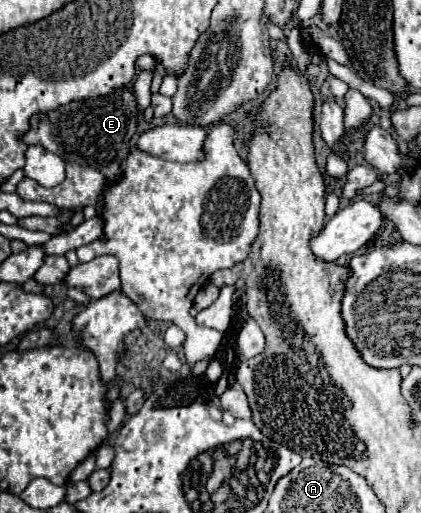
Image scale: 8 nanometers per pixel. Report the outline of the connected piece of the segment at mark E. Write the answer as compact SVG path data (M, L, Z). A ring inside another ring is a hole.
M128 88L116 90L106 98L70 102L70 106L62 106L50 114L38 114L38 118L34 118L34 130L30 130L22 140L26 144L42 144L66 162L96 168L106 176L106 180L118 180L122 176L122 162L130 152L130 138L136 132L138 110L140 108Z

